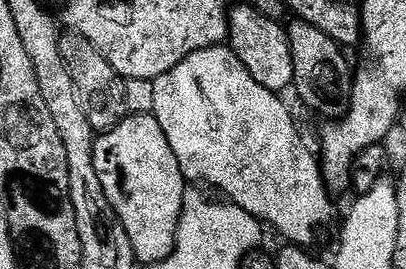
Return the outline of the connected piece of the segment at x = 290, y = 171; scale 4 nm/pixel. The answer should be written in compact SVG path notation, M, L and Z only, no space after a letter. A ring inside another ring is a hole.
M218 45L191 53L175 69L153 80L153 116L159 121L186 180L214 187L228 202L254 215L266 228L274 227L290 244L312 248L317 234L333 219L331 192L321 175L318 156L301 140L293 115L276 91L263 89L228 46Z

